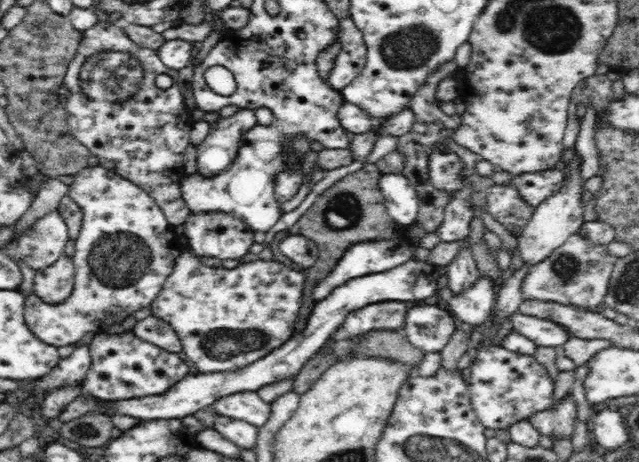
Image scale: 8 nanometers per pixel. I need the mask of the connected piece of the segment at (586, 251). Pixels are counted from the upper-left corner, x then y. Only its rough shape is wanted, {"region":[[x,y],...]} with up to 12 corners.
{"region":[[571,234],[522,281],[525,300],[600,310],[615,260]]}

